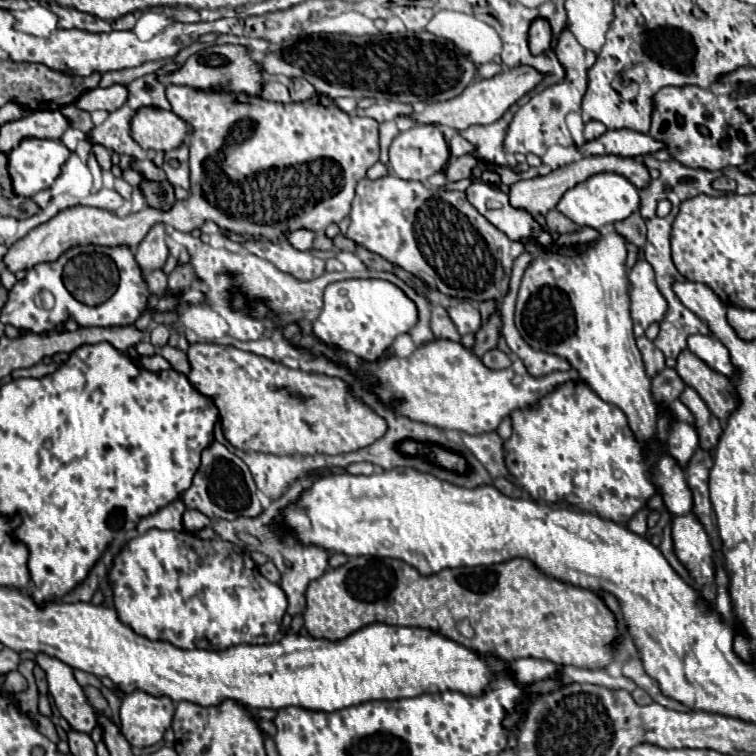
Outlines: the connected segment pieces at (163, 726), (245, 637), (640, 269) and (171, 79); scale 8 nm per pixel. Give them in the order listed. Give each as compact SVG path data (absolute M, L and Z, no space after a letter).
M150 693L124 695L120 707L122 735L132 747L148 747L158 743L174 717L174 701L170 697L150 697Z
M150 529L130 539L114 557L108 583L114 593L118 619L124 625L130 625L142 637L170 641L180 649L228 649L240 643L272 643L286 613L284 591L260 575L246 549L224 539L206 541L188 533Z
M638 259L638 263L630 269L630 283L630 315L634 323L634 335L642 337L650 323L664 319L668 305L654 285L654 269L646 259Z
M210 45L204 51L188 57L188 61L174 73L158 73L156 79L164 85L188 85L194 89L210 89L210 87L222 87L236 93L246 95L258 95L262 89L262 71L256 61L248 57L248 51L240 45Z

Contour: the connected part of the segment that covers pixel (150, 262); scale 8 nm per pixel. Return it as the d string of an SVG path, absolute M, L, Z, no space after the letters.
M154 225L148 235L142 239L142 243L138 245L138 257L134 253L134 259L138 261L140 269L144 273L148 271L154 271L154 269L162 269L164 267L164 261L168 257L168 247L164 243L166 239L166 231L164 231L164 225Z

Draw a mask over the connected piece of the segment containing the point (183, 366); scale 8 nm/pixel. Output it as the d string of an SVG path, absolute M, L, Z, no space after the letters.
M164 345L160 351L158 351L176 371L188 375L190 373L190 363L188 363L188 357L186 357L186 351L180 351L176 347L170 347L170 345Z

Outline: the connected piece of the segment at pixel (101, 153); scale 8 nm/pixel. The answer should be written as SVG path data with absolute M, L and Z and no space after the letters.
M92 143L92 153L96 155L100 167L102 167L104 171L110 171L110 167L112 167L112 163L110 163L110 153L112 153L112 151L106 149L106 147L102 147L102 145L94 145L94 143Z

